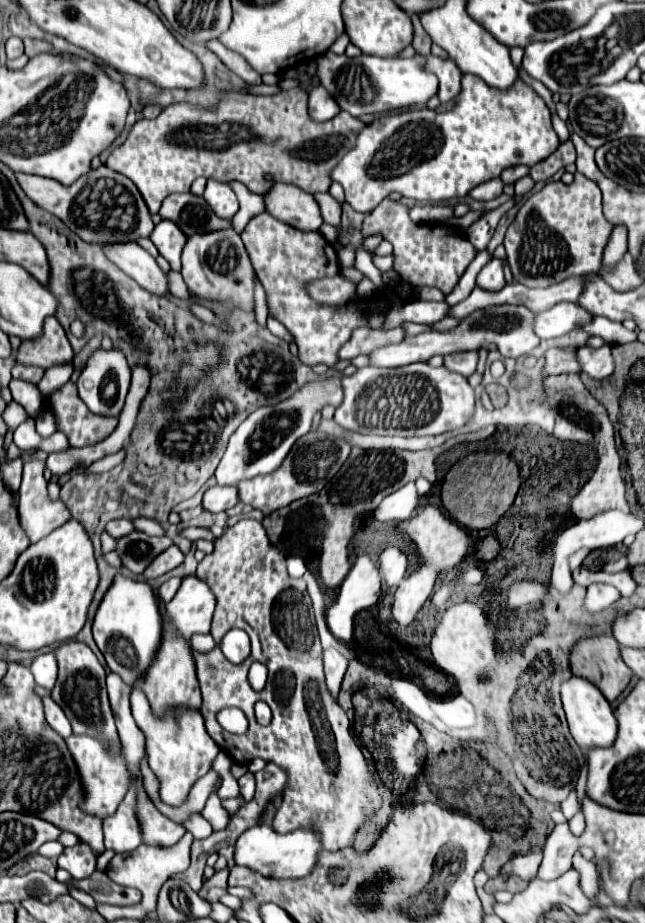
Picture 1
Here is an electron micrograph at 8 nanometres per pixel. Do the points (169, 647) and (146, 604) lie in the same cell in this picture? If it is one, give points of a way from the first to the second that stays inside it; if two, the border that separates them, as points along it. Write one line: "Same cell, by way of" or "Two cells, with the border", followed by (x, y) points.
Two cells, with the border (133, 687), (135, 681), (145, 674), (161, 642), (162, 617), (158, 608), (159, 601)

